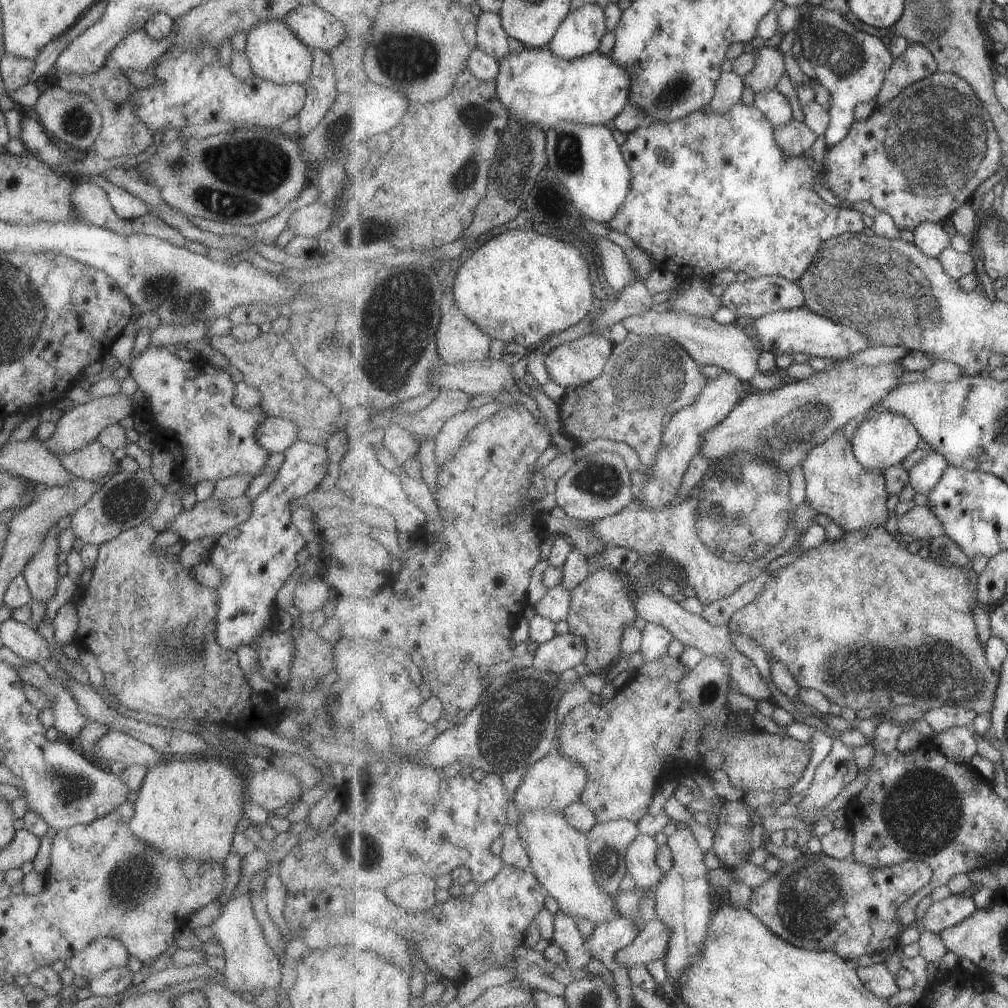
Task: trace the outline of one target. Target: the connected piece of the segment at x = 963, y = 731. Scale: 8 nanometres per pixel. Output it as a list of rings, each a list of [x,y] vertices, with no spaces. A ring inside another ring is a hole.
[[[973,726],[954,727],[936,733],[933,746],[956,763],[970,764],[978,752],[978,740]]]

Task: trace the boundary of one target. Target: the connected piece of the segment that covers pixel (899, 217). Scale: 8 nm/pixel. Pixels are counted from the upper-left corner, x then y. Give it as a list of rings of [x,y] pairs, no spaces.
[[[939,71],[909,86],[898,98],[888,102],[886,106],[879,107],[870,118],[856,120],[846,140],[831,147],[828,156],[826,156],[826,162],[820,165],[820,175],[826,188],[830,189],[840,200],[848,200],[853,204],[861,201],[870,201],[881,211],[892,214],[902,230],[908,229],[915,232],[921,224],[928,221],[944,224],[948,218],[952,218],[960,207],[963,207],[969,201],[971,202],[976,190],[980,188],[980,184],[984,184],[988,178],[992,178],[1002,168],[1002,158],[1004,158],[1004,150],[1002,150],[1002,141],[1000,140],[994,117],[986,104],[984,104],[984,101],[976,94],[976,89],[972,88],[972,85],[959,74]]]

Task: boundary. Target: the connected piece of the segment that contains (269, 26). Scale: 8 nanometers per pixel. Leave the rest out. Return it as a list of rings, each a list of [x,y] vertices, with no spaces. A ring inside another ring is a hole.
[[[262,19],[247,35],[245,53],[253,74],[279,85],[300,83],[306,85],[313,71],[313,54],[284,19]]]

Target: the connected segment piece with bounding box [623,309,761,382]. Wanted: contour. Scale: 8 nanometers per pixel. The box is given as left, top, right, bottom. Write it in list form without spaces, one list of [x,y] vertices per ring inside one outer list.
[[[673,309],[662,313],[655,310],[647,311],[645,314],[626,318],[623,324],[629,333],[639,336],[671,337],[683,345],[700,365],[717,365],[738,376],[743,382],[754,380],[756,374],[760,372],[758,371],[758,360],[760,360],[761,354],[756,348],[755,340],[746,334],[744,321],[738,320],[735,323],[723,325],[708,316],[698,316],[698,314],[688,314],[688,312],[678,312]]]

